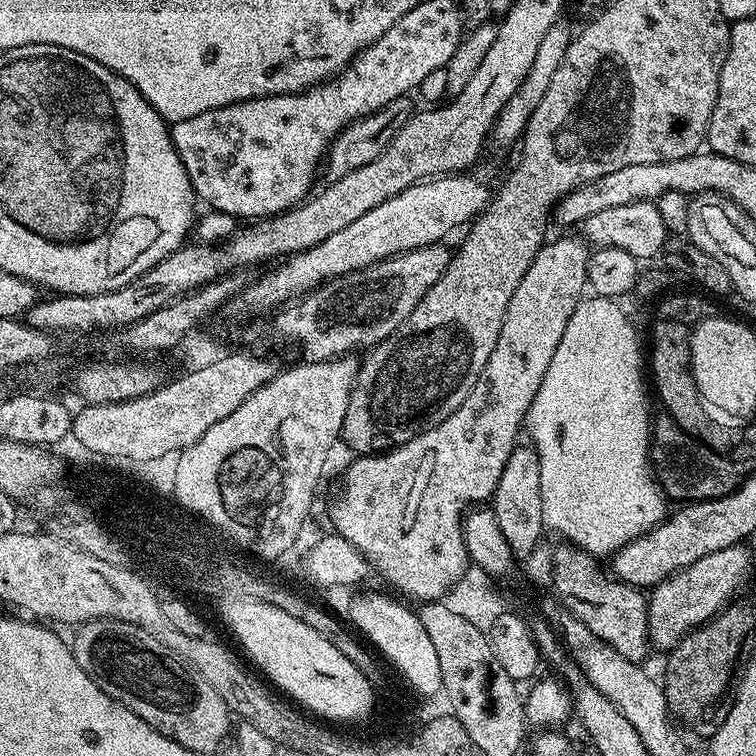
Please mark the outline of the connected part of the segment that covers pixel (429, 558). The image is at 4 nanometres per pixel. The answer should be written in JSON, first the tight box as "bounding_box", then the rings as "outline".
{"bounding_box":[331,235,590,602],"outline":[[[579,235],[576,236],[564,236],[561,240],[549,239],[540,247],[540,252],[534,258],[534,262],[530,262],[530,270],[526,270],[526,274],[522,274],[522,282],[518,282],[518,290],[514,290],[514,298],[510,298],[510,306],[506,306],[506,318],[502,318],[502,334],[498,334],[498,342],[486,362],[483,377],[476,383],[474,390],[470,390],[466,402],[462,402],[462,406],[458,406],[458,410],[454,410],[454,414],[450,414],[445,420],[440,420],[434,425],[425,427],[424,431],[414,438],[410,438],[406,443],[399,444],[397,448],[390,448],[387,452],[357,455],[356,461],[344,472],[340,493],[337,494],[336,501],[332,504],[331,531],[337,536],[346,538],[346,542],[354,545],[368,559],[369,565],[375,571],[376,568],[380,571],[381,578],[397,588],[397,590],[395,589],[397,593],[405,592],[406,595],[413,596],[416,602],[443,601],[470,565],[464,541],[464,513],[473,506],[480,506],[491,501],[492,495],[495,494],[498,478],[502,478],[502,469],[506,466],[506,458],[510,458],[510,454],[518,447],[516,438],[520,432],[522,434],[522,429],[528,418],[528,411],[538,394],[538,386],[542,386],[542,378],[546,378],[550,358],[554,358],[554,350],[558,350],[558,342],[562,342],[562,334],[566,334],[566,322],[586,296],[590,245],[587,240]]]}

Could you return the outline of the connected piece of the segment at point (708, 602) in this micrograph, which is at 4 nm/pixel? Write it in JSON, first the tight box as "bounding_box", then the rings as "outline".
{"bounding_box":[648,544,753,650],"outline":[[[740,544],[726,550],[714,550],[714,554],[698,558],[698,562],[668,576],[651,589],[648,596],[648,639],[651,647],[670,650],[686,633],[721,611],[743,586],[752,568],[751,555],[753,553]]]}

